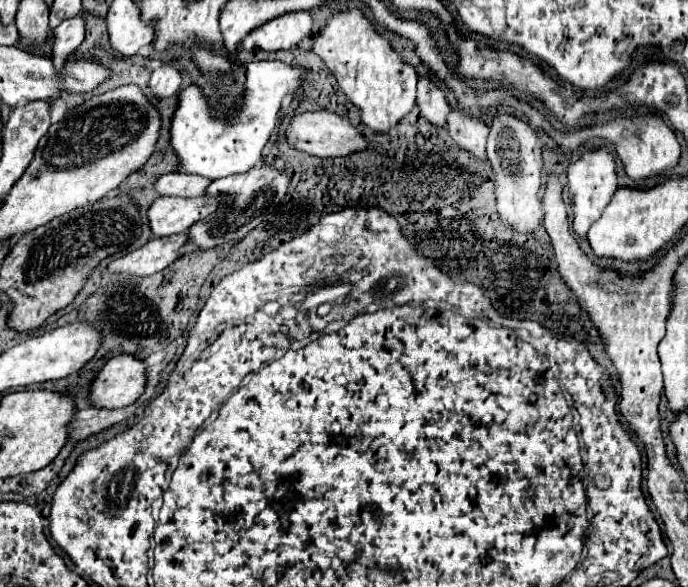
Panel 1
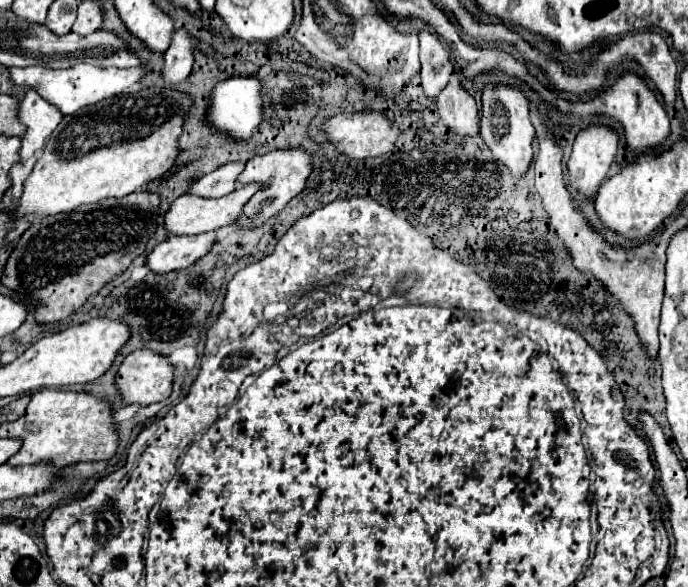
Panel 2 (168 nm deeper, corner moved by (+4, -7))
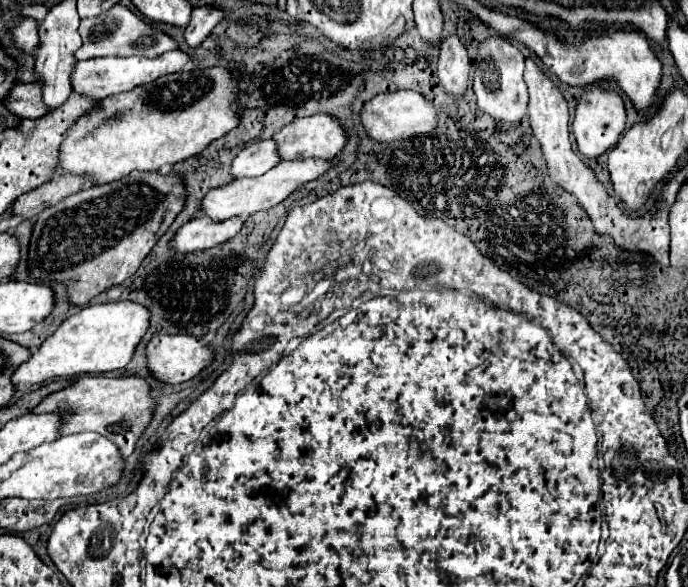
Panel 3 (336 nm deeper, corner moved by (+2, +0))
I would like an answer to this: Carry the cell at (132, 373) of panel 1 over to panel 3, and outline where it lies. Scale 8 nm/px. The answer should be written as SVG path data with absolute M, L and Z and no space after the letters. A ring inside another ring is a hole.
M155 335L147 347L149 369L165 383L189 381L213 359L211 345L191 335Z

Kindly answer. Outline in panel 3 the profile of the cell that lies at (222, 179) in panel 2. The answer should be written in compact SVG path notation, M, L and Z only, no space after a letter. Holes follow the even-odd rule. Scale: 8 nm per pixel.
M257 141L245 147L233 161L231 173L239 177L259 177L280 163L277 143L275 141Z

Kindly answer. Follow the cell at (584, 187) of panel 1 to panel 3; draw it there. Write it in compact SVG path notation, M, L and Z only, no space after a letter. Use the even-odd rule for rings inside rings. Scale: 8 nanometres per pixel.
M591 85L579 95L579 101L575 107L573 133L577 139L579 151L585 157L603 155L607 149L611 149L619 141L623 129L625 129L625 103L617 91L605 89L599 85Z

